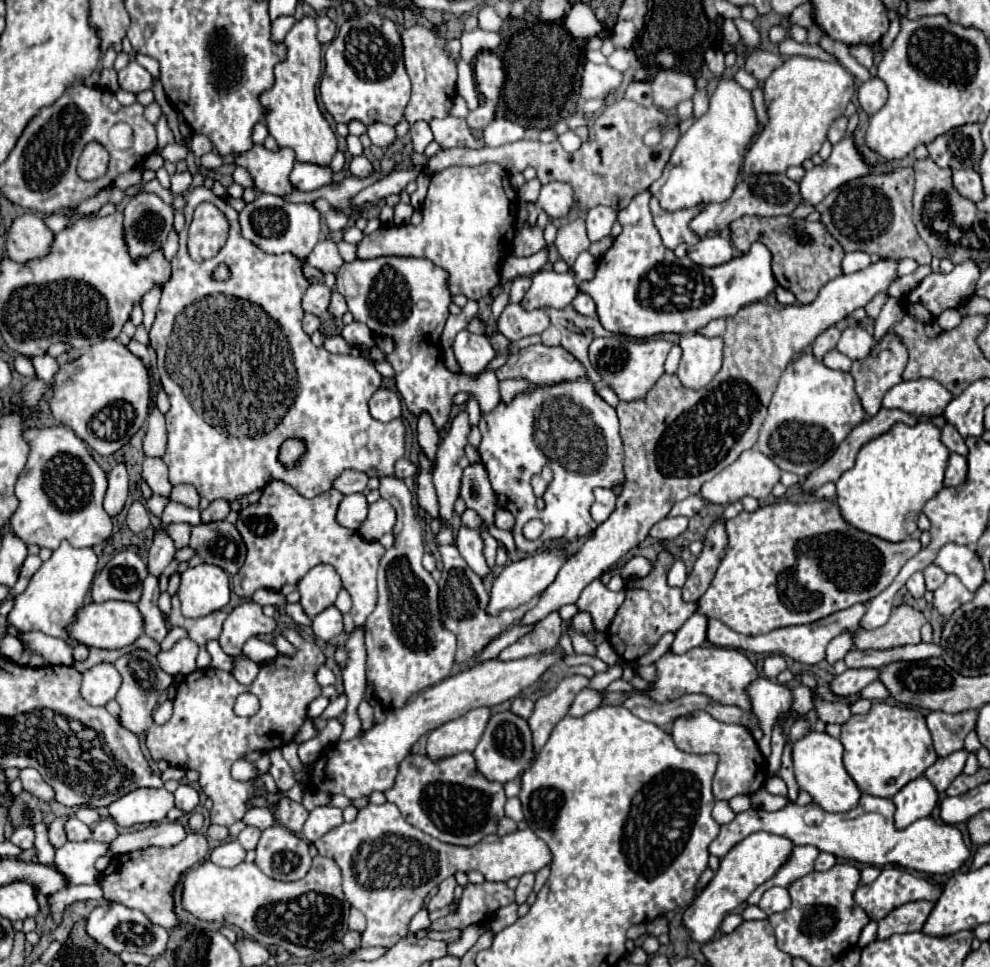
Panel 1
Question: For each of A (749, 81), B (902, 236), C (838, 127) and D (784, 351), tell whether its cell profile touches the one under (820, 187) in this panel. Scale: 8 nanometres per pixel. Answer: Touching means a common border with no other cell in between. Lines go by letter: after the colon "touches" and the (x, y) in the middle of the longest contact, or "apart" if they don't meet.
A: apart
B: touches (841, 185)
C: touches (841, 138)
D: apart

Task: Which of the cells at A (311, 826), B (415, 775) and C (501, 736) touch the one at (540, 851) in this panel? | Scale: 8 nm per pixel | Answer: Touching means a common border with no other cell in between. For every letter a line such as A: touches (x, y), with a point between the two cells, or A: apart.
A: touches (328, 831)
B: touches (433, 835)
C: apart

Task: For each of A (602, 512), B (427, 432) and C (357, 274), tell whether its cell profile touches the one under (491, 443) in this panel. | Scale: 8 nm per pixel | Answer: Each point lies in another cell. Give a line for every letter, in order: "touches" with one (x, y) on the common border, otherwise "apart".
A: touches (594, 499)
B: apart
C: touches (492, 409)

